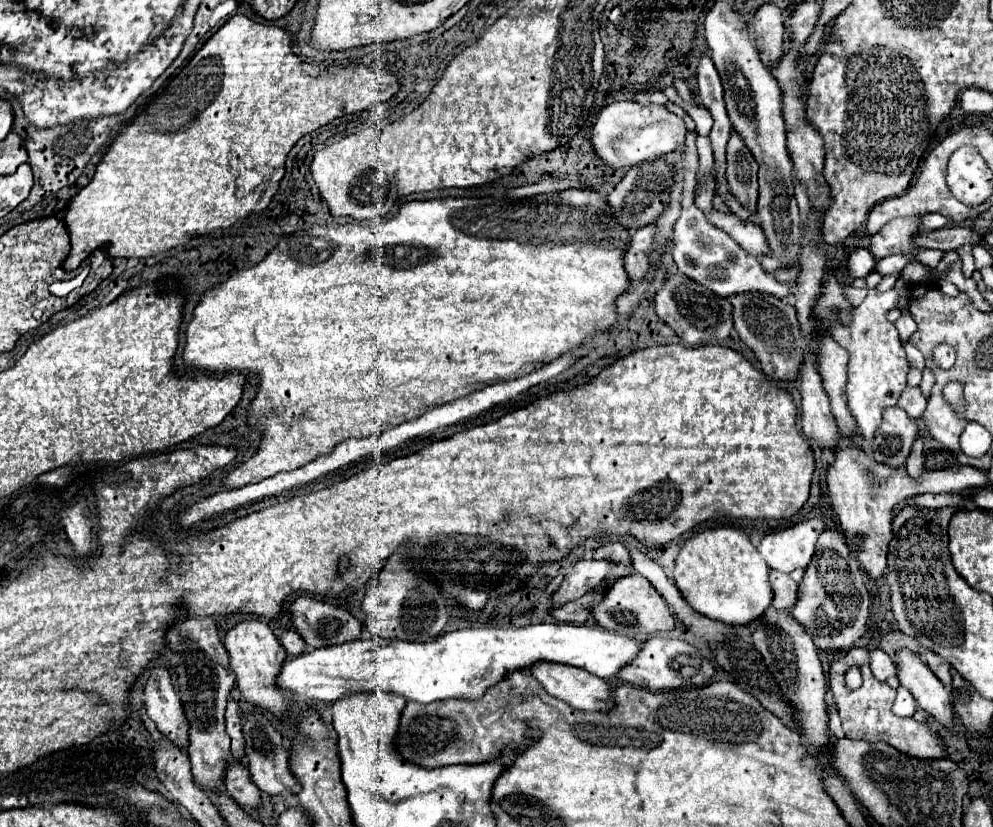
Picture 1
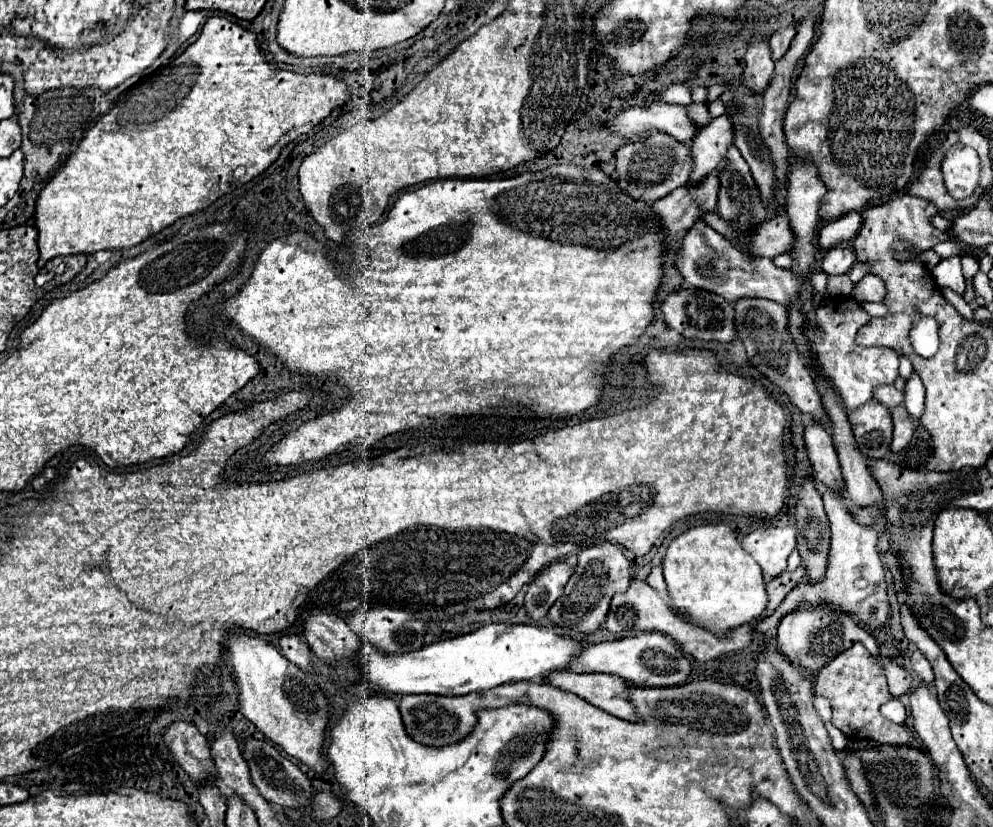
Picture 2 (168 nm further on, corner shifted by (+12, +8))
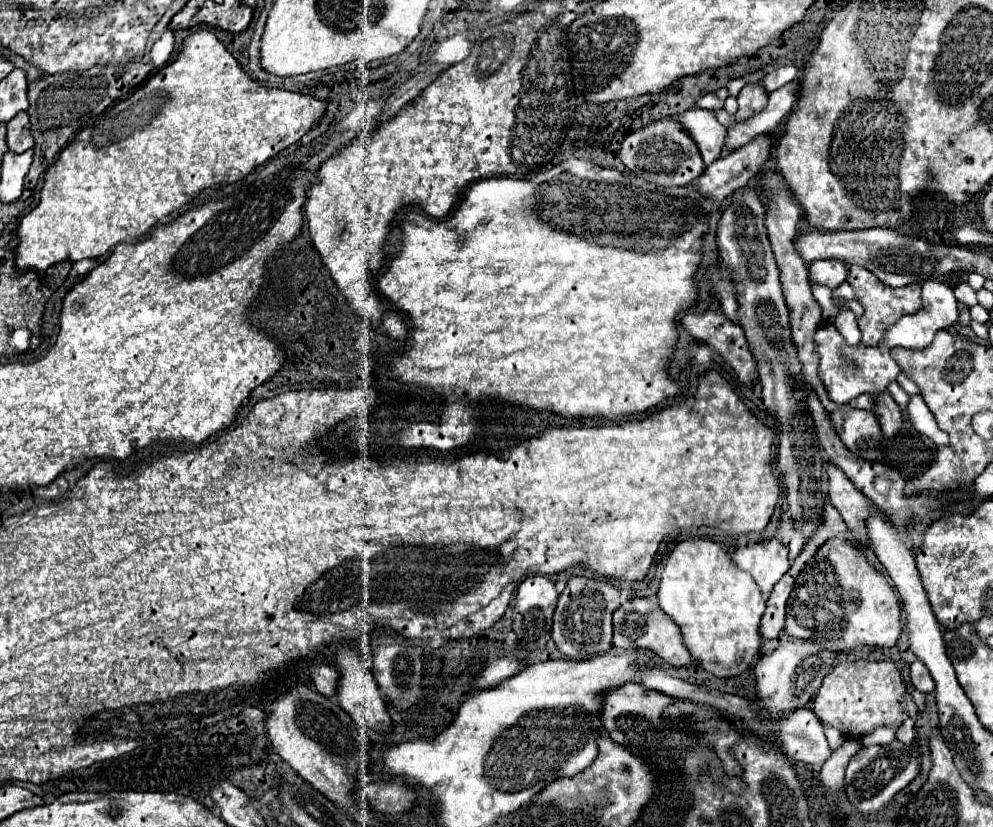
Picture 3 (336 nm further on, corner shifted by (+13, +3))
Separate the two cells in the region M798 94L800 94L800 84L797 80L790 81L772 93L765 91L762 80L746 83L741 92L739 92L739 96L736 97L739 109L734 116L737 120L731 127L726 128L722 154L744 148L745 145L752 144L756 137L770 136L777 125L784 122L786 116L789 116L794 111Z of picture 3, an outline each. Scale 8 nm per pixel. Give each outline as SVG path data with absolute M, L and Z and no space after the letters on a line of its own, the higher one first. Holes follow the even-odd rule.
M762 80L744 85L736 97L739 109L734 114L736 119L744 119L763 110L768 102L769 94L765 91Z
M790 81L768 94L768 102L763 110L748 118L737 119L731 127L726 128L722 154L744 148L745 145L752 144L756 137L770 136L777 125L784 122L786 116L794 111L798 94L800 94L799 81Z

